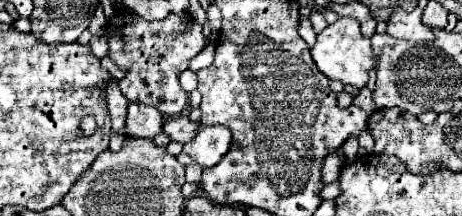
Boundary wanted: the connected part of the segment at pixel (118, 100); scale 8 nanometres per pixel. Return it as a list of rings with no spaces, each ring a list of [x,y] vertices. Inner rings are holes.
[[[111,78],[107,82],[107,86],[105,86],[105,98],[107,98],[113,130],[119,132],[119,134],[125,134],[125,132],[121,132],[121,128],[125,126],[125,108],[129,104],[129,100],[125,100],[125,96],[121,94],[121,90],[117,88],[117,80],[115,78]]]

